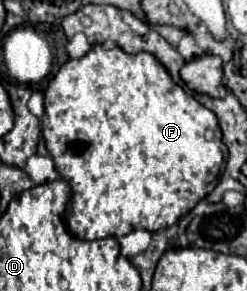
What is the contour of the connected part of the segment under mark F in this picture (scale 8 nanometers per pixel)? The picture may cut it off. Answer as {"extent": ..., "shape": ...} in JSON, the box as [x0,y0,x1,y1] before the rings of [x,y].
{"extent":[41,44,229,240],"shape":[[[93,44],[91,50],[83,58],[69,60],[67,64],[63,64],[59,68],[59,72],[49,82],[49,88],[45,92],[45,114],[41,118],[41,132],[43,132],[43,140],[47,144],[47,150],[49,150],[51,158],[55,160],[57,172],[71,186],[71,200],[65,208],[65,224],[67,224],[69,232],[81,240],[101,240],[107,236],[121,238],[127,232],[133,232],[139,228],[157,232],[161,228],[173,226],[181,216],[185,216],[191,208],[195,208],[197,202],[201,202],[203,198],[207,198],[213,192],[213,188],[219,184],[219,178],[223,174],[227,154],[229,154],[227,146],[221,140],[223,134],[221,134],[219,120],[209,108],[199,104],[191,94],[187,94],[179,84],[175,84],[167,72],[167,68],[163,68],[163,64],[155,56],[151,56],[149,52],[127,54],[119,46],[105,48],[101,44]]]}

